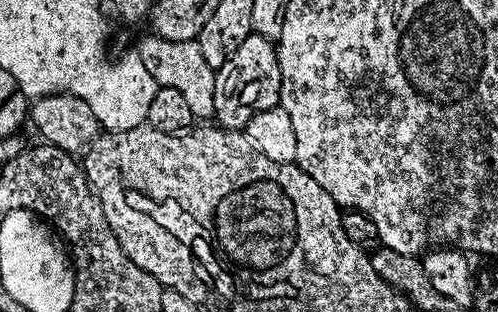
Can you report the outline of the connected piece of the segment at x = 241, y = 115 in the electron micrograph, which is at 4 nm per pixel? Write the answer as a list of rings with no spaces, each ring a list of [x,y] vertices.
[[[251,32],[244,40],[244,44],[240,44],[240,48],[232,52],[229,60],[215,71],[214,79],[216,80],[214,118],[223,130],[245,131],[248,120],[252,120],[256,112],[264,112],[281,103],[282,77],[278,51],[271,39],[259,34]]]

